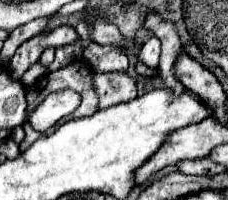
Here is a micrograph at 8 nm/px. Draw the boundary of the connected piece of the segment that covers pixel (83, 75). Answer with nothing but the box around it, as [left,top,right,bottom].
[26,59,98,117]

